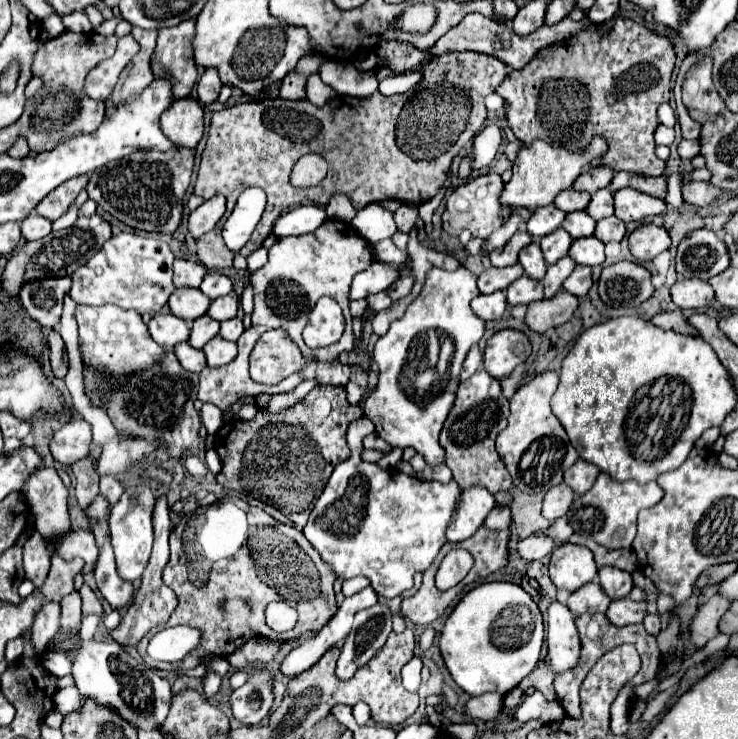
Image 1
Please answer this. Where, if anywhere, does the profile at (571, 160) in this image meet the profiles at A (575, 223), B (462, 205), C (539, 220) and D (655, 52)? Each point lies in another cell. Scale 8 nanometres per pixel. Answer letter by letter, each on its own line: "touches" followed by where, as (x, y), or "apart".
A: apart
B: touches (503, 203)
C: touches (542, 206)
D: touches (575, 149)

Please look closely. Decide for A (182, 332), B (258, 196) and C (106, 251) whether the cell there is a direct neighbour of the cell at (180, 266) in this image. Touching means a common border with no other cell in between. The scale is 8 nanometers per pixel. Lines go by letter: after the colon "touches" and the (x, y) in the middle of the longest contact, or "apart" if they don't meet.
A: apart
B: apart
C: touches (173, 274)

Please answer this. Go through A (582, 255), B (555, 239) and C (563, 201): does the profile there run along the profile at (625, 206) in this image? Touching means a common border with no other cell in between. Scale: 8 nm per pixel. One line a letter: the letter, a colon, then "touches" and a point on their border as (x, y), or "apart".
A: apart
B: apart
C: apart

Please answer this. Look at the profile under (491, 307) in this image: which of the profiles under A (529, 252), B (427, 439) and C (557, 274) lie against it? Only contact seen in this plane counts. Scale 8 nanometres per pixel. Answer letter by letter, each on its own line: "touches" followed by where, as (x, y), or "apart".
A: apart
B: touches (474, 311)
C: apart

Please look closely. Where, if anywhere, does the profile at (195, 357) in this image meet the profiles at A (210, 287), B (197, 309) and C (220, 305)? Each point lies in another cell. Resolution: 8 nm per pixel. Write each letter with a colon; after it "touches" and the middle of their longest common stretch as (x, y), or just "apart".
A: apart
B: apart
C: apart

